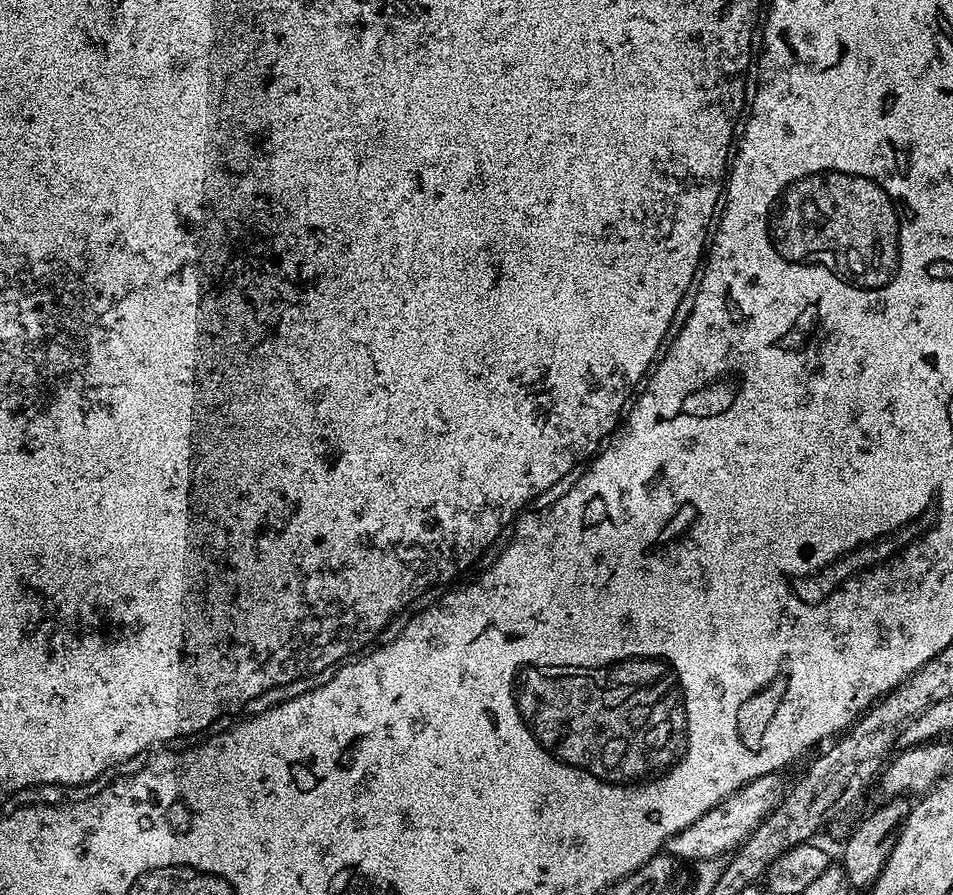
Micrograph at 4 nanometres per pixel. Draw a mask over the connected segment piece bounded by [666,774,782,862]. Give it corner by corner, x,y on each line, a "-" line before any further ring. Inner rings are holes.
779,775
759,776
746,786
742,786
727,796
721,804
714,806
698,818
686,830
670,837
666,845
667,855
677,861
692,860
720,860
741,848
751,838
759,826
780,805
782,790
780,792
-
725,855
725,856
724,856

